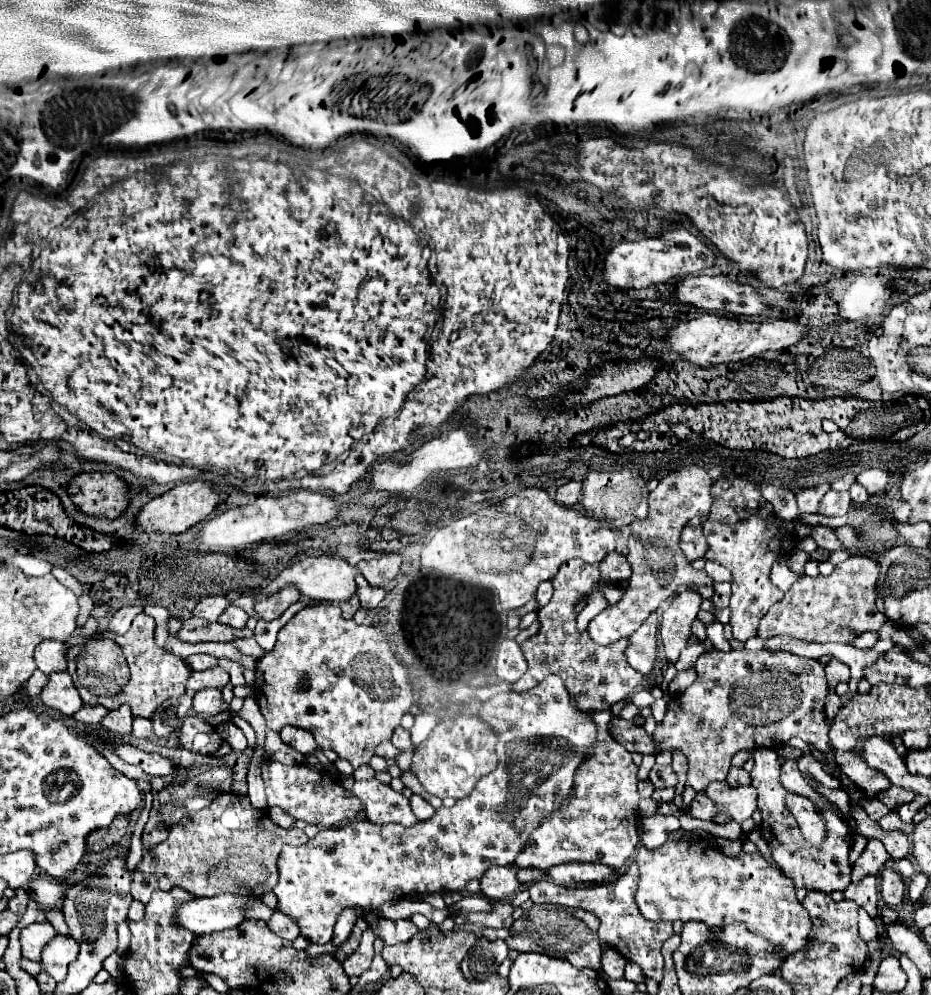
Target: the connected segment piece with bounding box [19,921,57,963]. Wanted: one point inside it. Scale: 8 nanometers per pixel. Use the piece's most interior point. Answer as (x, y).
(33, 938)

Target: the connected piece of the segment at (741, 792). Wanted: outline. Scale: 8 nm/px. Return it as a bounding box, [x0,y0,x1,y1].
[725,785,757,821]

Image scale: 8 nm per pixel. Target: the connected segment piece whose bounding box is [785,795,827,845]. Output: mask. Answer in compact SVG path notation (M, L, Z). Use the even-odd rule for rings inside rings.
M789 795L785 797L785 807L789 809L789 813L795 817L801 835L811 843L811 845L819 845L825 839L825 823L819 817L819 809L801 795Z

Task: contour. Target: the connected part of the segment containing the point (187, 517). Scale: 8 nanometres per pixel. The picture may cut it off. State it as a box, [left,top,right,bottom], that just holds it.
[135,481,219,533]

